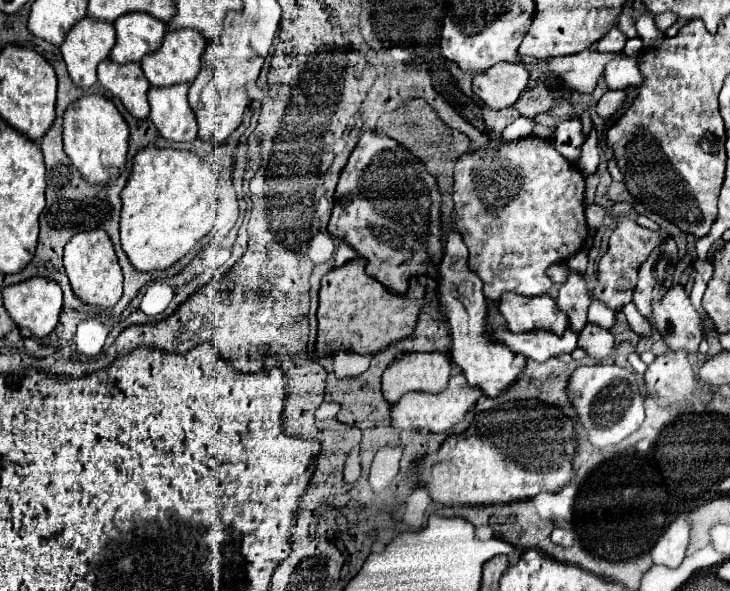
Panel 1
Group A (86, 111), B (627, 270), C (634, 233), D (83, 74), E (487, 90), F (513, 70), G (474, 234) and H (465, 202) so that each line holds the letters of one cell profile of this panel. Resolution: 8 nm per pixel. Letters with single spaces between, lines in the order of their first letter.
A
B C
D
E F
G H

